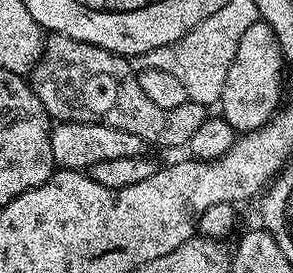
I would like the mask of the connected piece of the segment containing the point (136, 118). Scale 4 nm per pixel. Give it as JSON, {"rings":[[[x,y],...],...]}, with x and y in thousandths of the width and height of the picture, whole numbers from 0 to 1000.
{"rings":[[[177,121],[157,143],[147,198],[133,231],[106,253],[99,297],[126,366],[140,366],[154,410],[191,451],[328,447],[348,462],[454,484],[454,498],[478,505],[491,527],[522,520],[536,535],[635,538],[638,520],[659,513],[672,469],[686,469],[686,454],[700,454],[713,429],[710,392],[648,366],[631,381],[604,381],[604,396],[549,396],[546,385],[522,381],[522,366],[509,366],[509,352],[481,337],[464,260],[423,201],[389,198],[300,154],[266,154],[218,125]]]}

